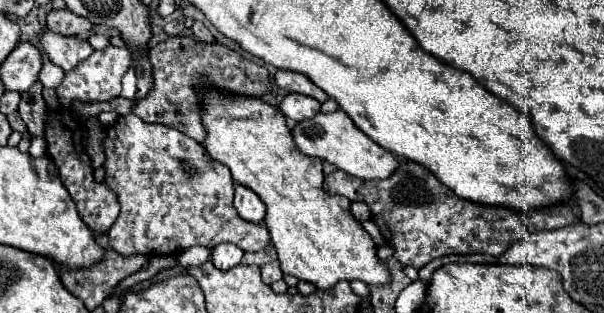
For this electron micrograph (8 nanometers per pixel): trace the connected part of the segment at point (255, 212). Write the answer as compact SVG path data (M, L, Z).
M243 184L235 186L235 208L243 220L263 222L265 204L261 202L261 198L251 188L247 188Z

